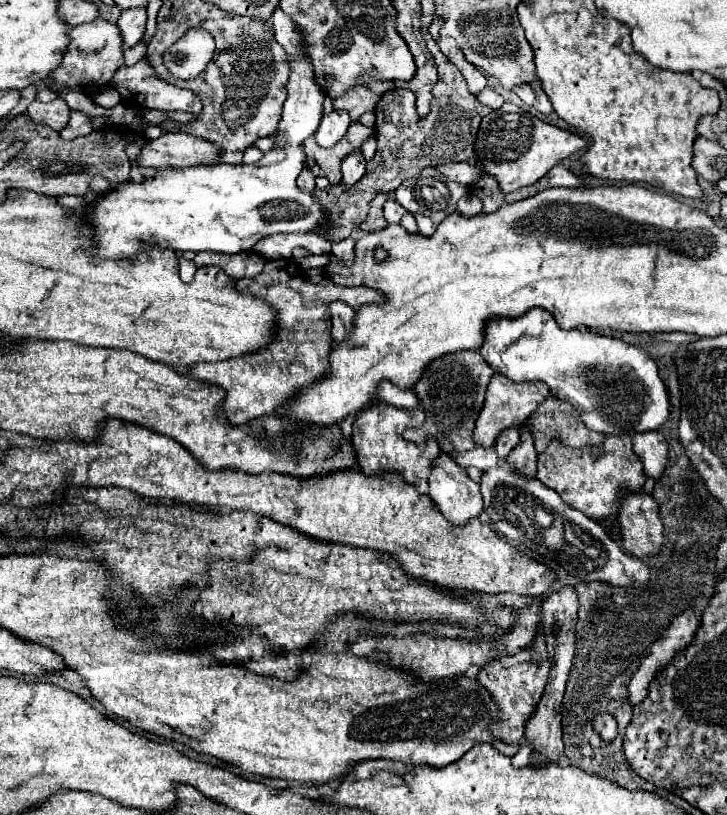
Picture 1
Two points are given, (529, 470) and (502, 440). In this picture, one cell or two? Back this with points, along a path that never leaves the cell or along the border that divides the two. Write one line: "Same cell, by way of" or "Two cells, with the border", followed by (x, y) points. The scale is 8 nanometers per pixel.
Two cells, with the border (507, 459), (510, 451), (520, 442), (519, 428)

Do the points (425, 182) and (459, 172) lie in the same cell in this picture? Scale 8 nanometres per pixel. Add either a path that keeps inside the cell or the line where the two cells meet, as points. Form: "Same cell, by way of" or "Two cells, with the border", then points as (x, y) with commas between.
Two cells, with the border (437, 168), (437, 170), (439, 170), (439, 172), (442, 173), (442, 175), (448, 181), (455, 181), (459, 184), (470, 187)

